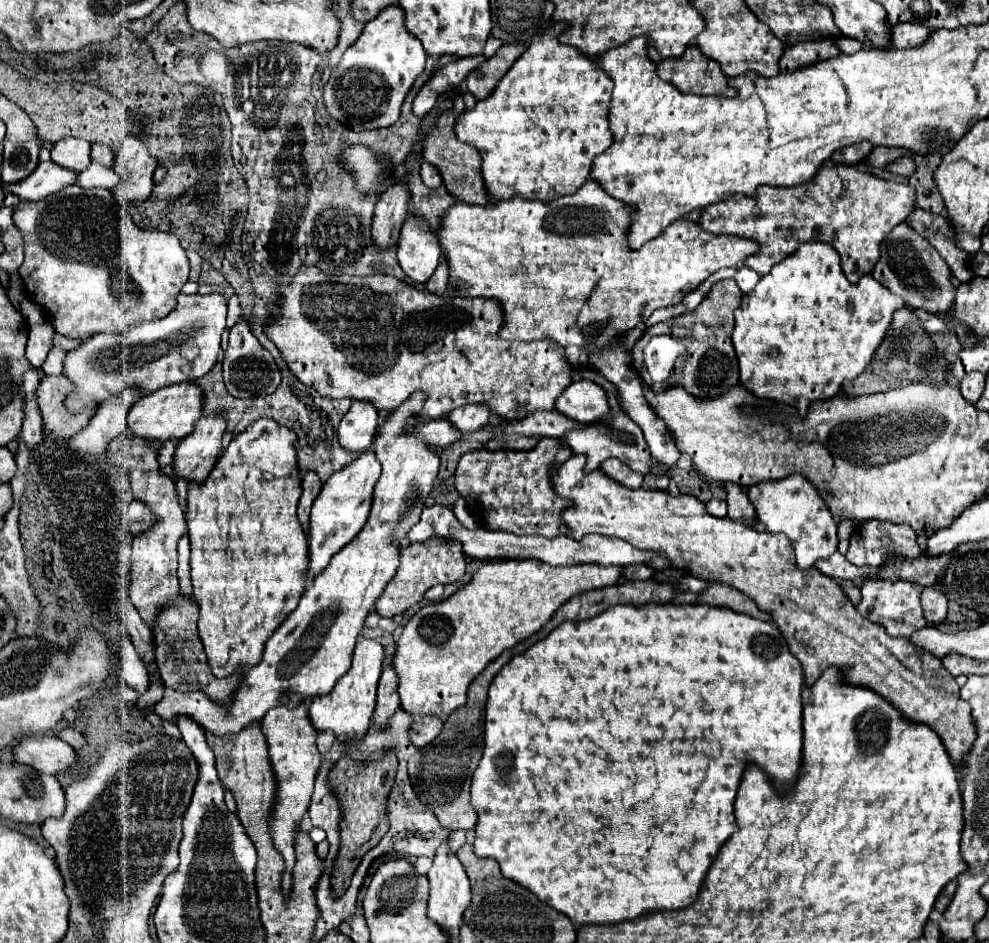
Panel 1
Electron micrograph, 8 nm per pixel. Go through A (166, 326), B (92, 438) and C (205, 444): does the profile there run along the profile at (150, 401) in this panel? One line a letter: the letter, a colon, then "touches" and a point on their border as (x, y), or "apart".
A: touches (168, 385)
B: touches (128, 412)
C: touches (192, 430)

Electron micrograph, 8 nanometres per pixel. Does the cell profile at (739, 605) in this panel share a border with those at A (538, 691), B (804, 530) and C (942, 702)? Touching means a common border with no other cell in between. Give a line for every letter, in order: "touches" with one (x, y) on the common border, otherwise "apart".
A: touches (734, 611)
B: apart
C: touches (746, 595)

